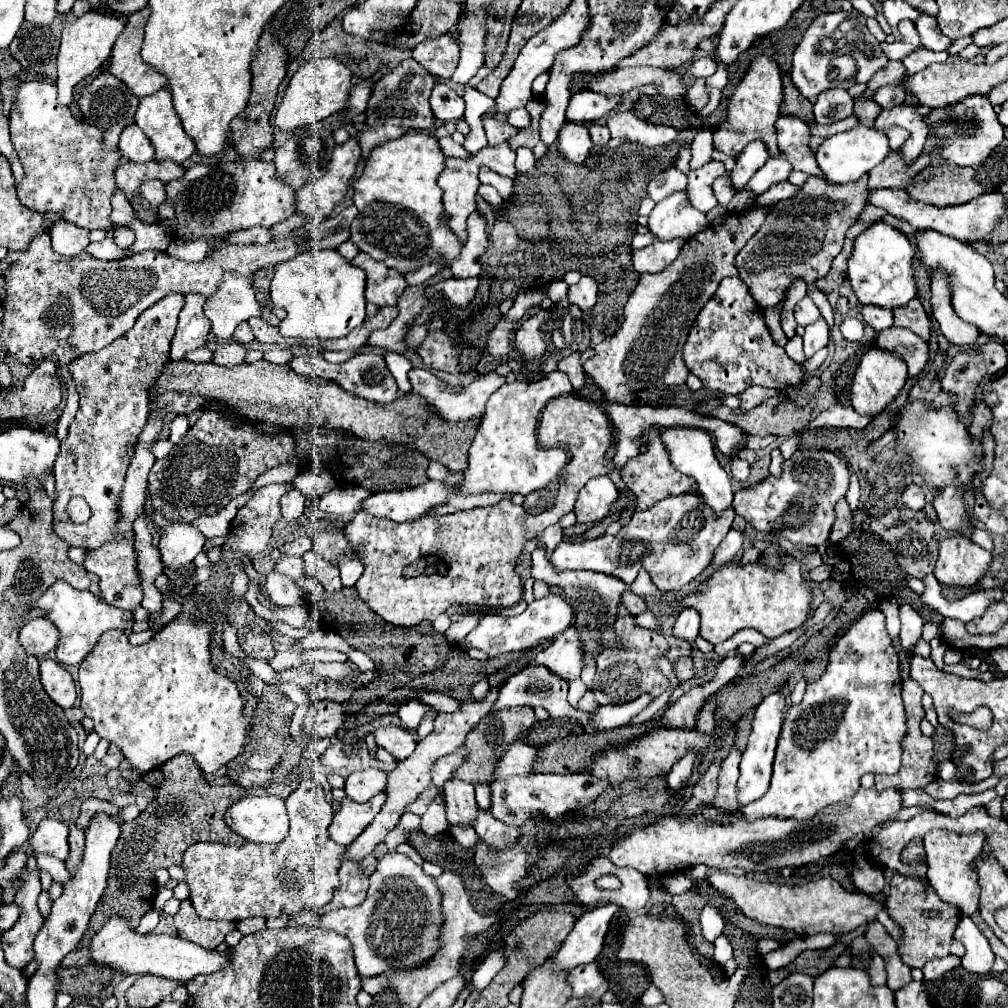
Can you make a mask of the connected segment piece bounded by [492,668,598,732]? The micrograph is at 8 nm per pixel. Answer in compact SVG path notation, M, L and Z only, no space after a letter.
M524 668L522 672L518 672L518 674L514 674L514 676L508 678L508 682L502 686L500 696L498 696L498 700L496 700L496 704L494 704L492 710L520 706L520 704L532 706L532 708L542 706L542 708L546 708L550 712L552 718L572 718L581 723L586 731L598 731L592 726L592 721L588 713L572 708L568 704L568 698L566 696L568 696L568 682L560 680L558 676L552 676L552 672L548 672L546 668Z

